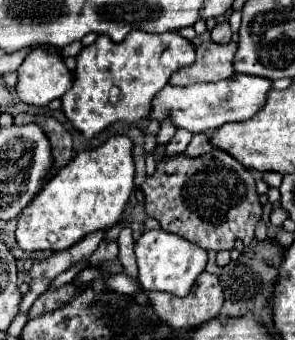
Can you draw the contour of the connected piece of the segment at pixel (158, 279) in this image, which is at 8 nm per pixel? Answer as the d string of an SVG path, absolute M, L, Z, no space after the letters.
M163 229L155 231L145 231L137 241L135 241L135 255L139 263L139 281L145 289L149 291L165 291L177 297L185 297L199 273L207 265L207 251L201 249L199 245L179 237L171 235Z

